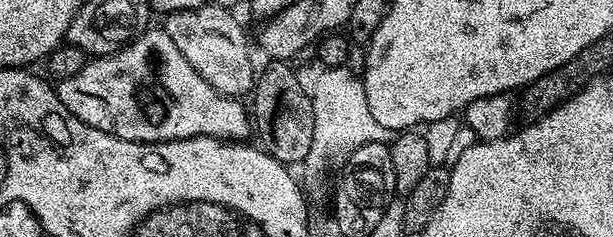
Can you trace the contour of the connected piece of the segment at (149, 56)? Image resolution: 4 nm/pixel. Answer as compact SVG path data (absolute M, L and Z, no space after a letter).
M157 26L131 40L118 52L87 59L80 74L57 81L56 91L62 105L76 118L80 118L80 122L141 144L163 144L169 140L187 140L197 136L242 142L252 132L252 116L247 105L245 108L241 99L221 96L212 86L208 86L208 82L196 74L188 58L176 50L176 42L172 42L170 35Z

